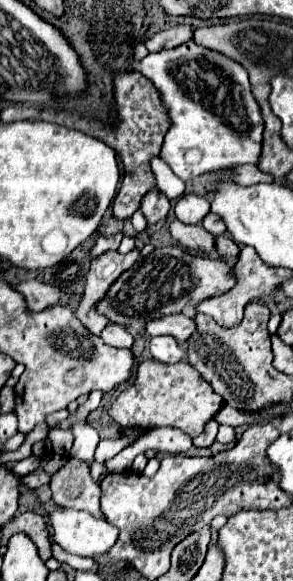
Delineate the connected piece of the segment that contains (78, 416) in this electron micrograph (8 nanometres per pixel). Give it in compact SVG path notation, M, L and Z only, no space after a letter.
M101 391L91 393L89 399L83 405L79 405L75 413L71 413L71 417L73 417L71 433L73 433L75 441L73 441L73 447L71 447L69 455L85 461L87 465L93 463L93 453L95 453L97 443L99 443L99 433L87 423L87 415L97 409L101 397L103 397Z

